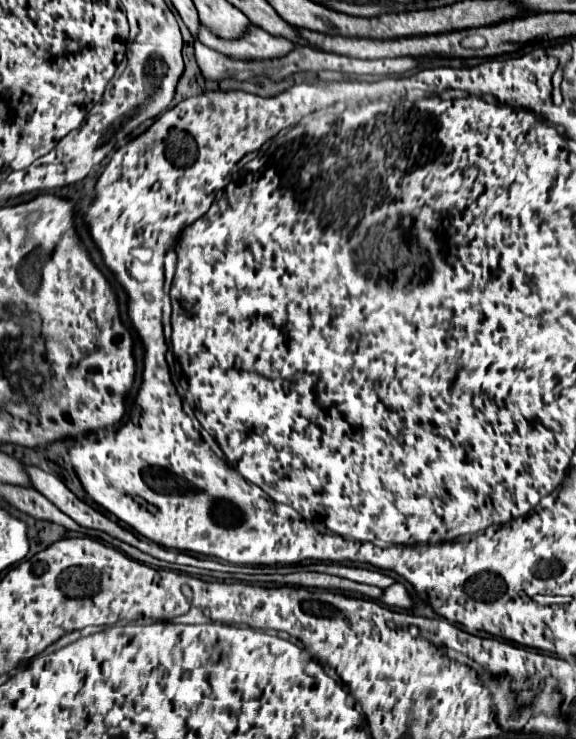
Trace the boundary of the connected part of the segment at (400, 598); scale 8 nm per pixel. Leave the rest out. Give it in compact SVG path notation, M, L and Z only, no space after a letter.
M399 582L385 588L385 592L381 596L381 602L391 606L391 608L411 608L413 606L413 600L411 600L407 588L403 584L399 584Z

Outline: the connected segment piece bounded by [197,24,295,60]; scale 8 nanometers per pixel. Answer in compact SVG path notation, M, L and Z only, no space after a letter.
M251 24L251 34L243 36L239 40L221 40L215 34L211 34L207 28L201 26L197 40L203 42L207 48L219 52L219 54L227 54L227 56L239 58L239 60L281 58L295 48L285 38L275 38L275 36L267 34L265 30L259 30L253 24Z

